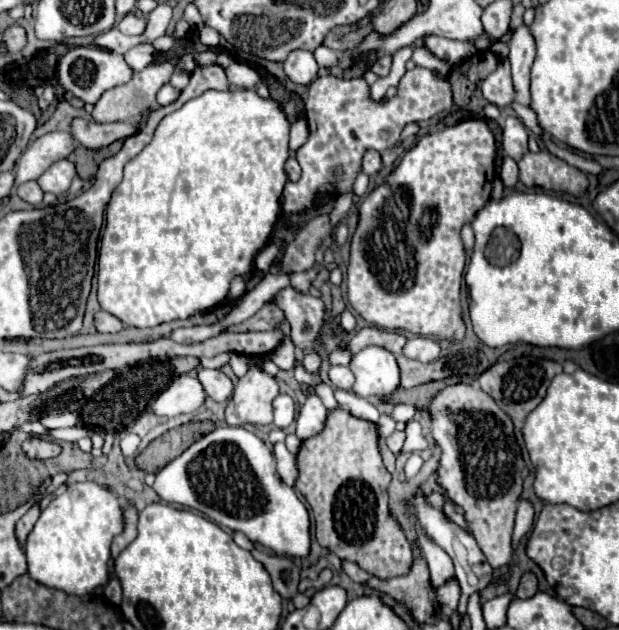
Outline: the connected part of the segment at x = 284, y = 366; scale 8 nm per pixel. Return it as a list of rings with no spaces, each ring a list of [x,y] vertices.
[[[282,320],[282,322],[280,322],[280,328],[282,328],[282,332],[284,332],[284,340],[282,340],[280,348],[276,348],[276,350],[270,354],[270,358],[272,358],[272,362],[274,362],[280,370],[292,370],[296,360],[294,360],[294,344],[292,344],[292,340],[290,340],[290,324],[288,324],[286,320]]]

